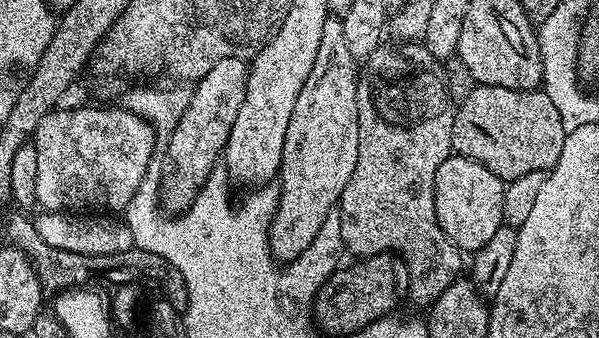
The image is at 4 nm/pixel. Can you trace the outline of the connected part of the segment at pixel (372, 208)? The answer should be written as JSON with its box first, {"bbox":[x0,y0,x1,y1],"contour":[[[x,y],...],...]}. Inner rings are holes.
{"bbox":[337,42,465,306],"contour":[[[399,42],[394,46],[396,48],[380,46],[377,50],[373,50],[373,54],[367,56],[359,72],[359,85],[357,86],[357,126],[359,127],[357,166],[353,166],[353,178],[349,178],[349,186],[345,186],[345,190],[341,194],[337,205],[337,215],[341,222],[341,238],[343,239],[344,249],[348,253],[351,251],[352,257],[362,258],[376,256],[382,252],[396,252],[406,262],[411,275],[410,299],[412,301],[415,299],[417,303],[423,304],[423,306],[429,306],[454,280],[460,279],[462,272],[459,271],[462,268],[464,271],[465,268],[464,253],[460,252],[456,244],[447,237],[445,230],[441,230],[441,226],[437,222],[437,210],[435,209],[435,175],[441,166],[441,162],[445,162],[445,158],[449,158],[453,154],[451,143],[453,142],[453,118],[455,117],[456,105],[447,93],[446,79],[440,73],[438,76],[433,69],[427,68],[427,63],[432,63],[433,57],[427,51],[426,43]]]}

